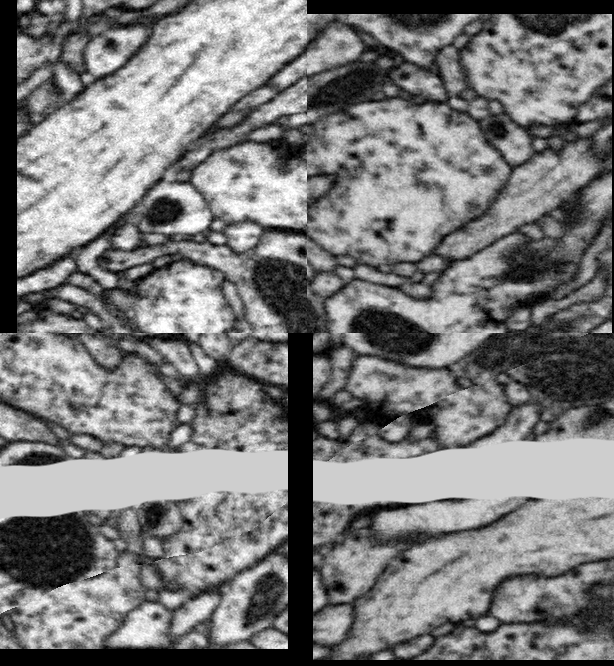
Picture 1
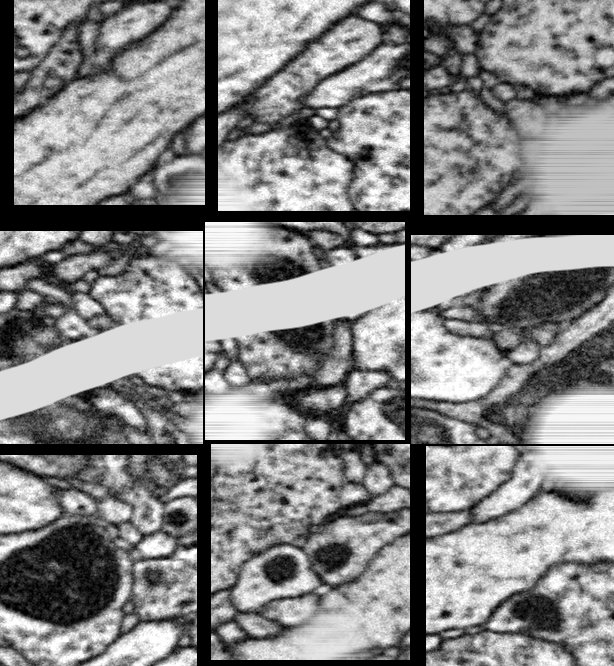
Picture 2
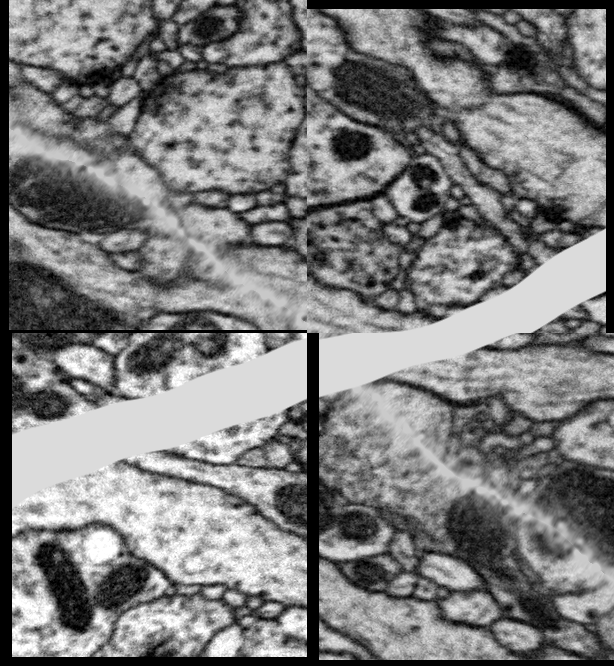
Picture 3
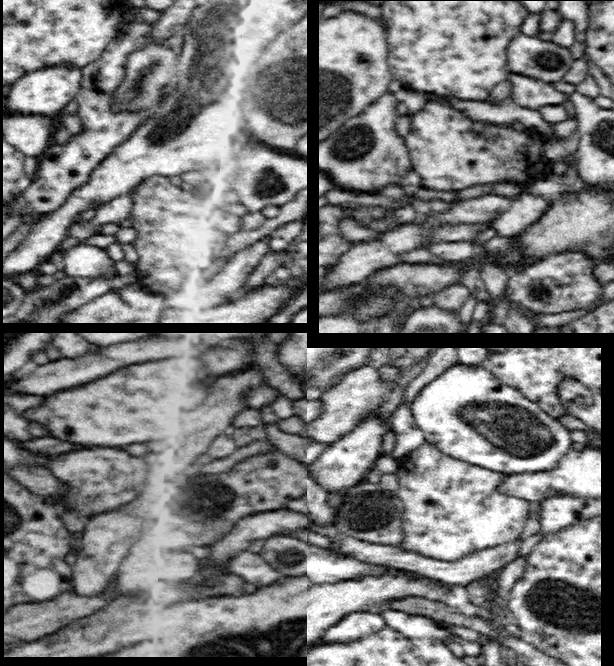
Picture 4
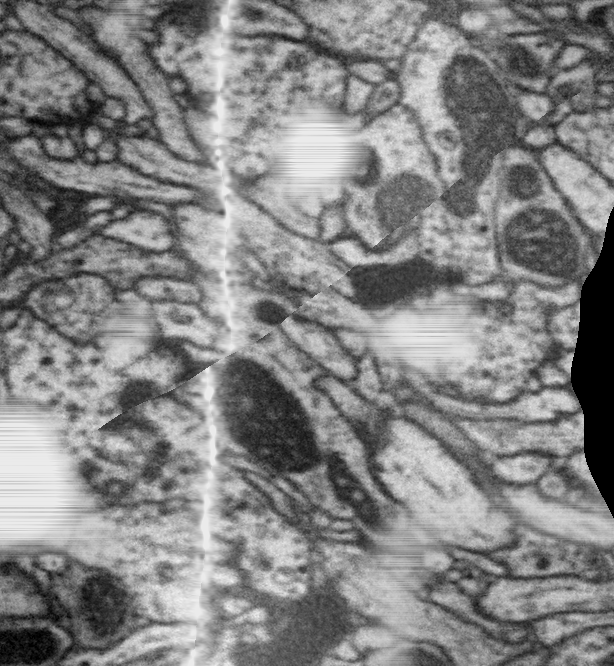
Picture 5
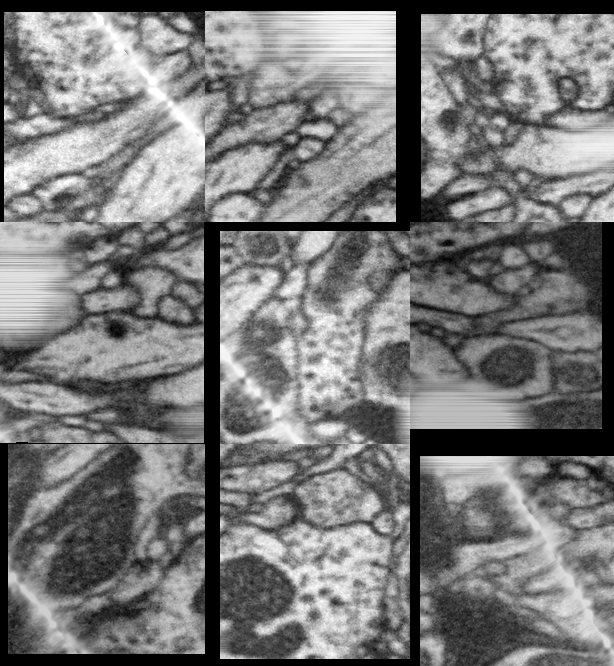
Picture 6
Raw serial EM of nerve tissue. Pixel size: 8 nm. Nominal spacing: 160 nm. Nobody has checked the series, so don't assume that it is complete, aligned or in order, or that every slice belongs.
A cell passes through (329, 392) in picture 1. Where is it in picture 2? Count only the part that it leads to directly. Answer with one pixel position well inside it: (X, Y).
(360, 382)

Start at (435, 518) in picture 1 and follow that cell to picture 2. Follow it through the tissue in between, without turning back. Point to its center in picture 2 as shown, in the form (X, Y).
(531, 468)

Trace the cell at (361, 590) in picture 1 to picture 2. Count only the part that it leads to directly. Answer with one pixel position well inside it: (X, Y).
(339, 553)

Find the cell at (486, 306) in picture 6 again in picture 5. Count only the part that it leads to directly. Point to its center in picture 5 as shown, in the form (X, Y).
(521, 600)

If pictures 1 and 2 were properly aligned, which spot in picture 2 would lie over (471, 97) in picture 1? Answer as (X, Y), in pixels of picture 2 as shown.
(502, 77)

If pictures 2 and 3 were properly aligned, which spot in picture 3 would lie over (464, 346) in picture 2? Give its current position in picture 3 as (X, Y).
(153, 243)

